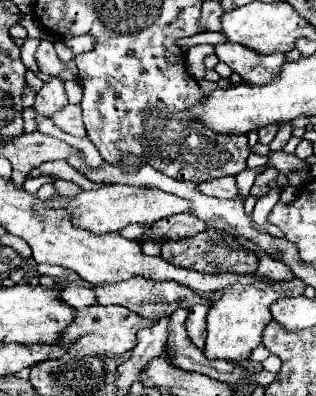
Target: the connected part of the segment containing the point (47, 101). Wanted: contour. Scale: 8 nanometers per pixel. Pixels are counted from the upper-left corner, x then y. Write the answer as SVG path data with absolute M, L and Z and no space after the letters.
M53 79L53 81L45 83L45 87L37 93L33 109L41 117L49 119L57 111L61 111L65 105L67 105L67 95L65 95L65 89L63 89L63 81L61 79Z

